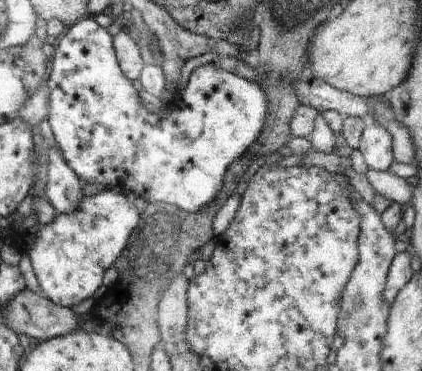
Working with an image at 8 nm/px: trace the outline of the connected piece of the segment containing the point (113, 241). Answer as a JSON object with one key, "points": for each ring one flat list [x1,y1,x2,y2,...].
{"points":[[102,190,97,194,83,197,76,211,56,214,52,223,44,225,32,236,29,258,33,267,39,289,55,304,71,308,84,299,92,297,94,291,103,284,106,267,114,266,115,261,126,249,128,239,132,239,133,230,140,223,140,213,134,206,133,197,120,190]]}

